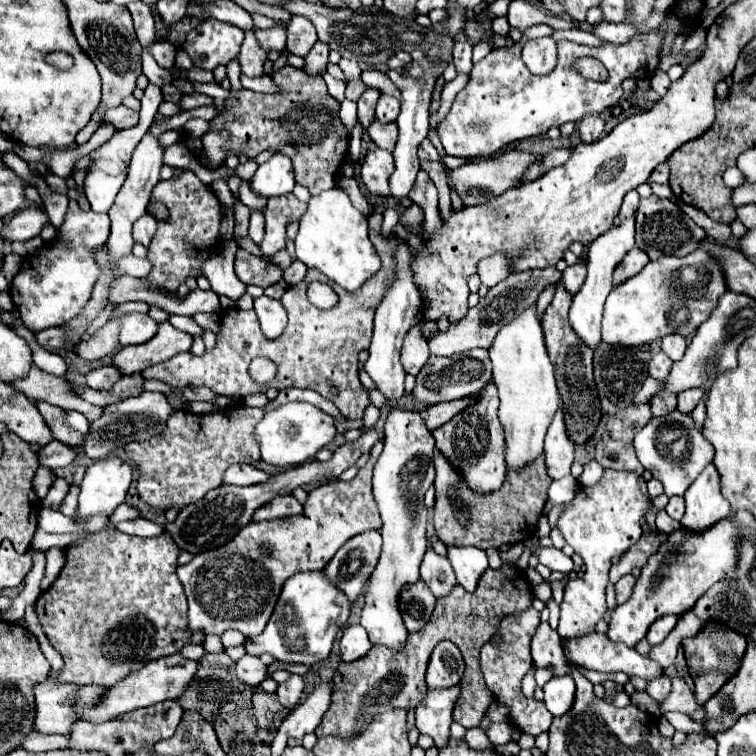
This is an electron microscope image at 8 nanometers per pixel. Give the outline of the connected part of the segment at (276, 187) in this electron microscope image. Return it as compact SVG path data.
M274 153L266 163L258 167L252 177L252 189L264 197L286 195L294 189L294 169L290 157Z

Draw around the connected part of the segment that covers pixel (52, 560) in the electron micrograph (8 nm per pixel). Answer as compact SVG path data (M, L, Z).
M52 547L45 553L46 555L46 567L45 575L41 581L40 588L42 591L46 591L52 583L57 579L61 569L65 564L65 550L58 547Z

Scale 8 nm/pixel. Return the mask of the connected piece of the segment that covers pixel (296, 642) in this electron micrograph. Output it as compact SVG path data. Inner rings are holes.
M324 571L318 573L298 573L290 577L282 587L276 609L256 641L246 641L244 649L248 655L272 655L280 663L302 663L314 665L324 661L330 655L332 643L350 615L350 603L346 595L330 585L324 577Z

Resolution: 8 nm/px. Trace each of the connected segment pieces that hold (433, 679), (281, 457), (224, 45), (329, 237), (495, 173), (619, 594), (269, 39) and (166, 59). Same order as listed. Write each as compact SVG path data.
M450 641L438 643L432 651L426 671L428 689L454 687L460 683L462 675L464 675L464 659L460 649Z
M284 403L274 411L266 413L254 429L254 439L260 447L260 459L274 467L294 467L310 457L336 435L334 419L310 403Z
M206 19L186 35L184 49L192 57L196 67L214 69L218 65L228 65L238 53L244 41L244 31L232 23L222 23L218 19Z
M334 187L310 197L308 209L300 219L300 231L296 235L296 257L312 269L320 269L328 279L356 291L362 283L380 269L380 257L376 255L368 239L366 217L352 207L348 195Z
M506 151L498 157L492 159L482 159L482 161L470 161L460 165L458 169L452 169L448 173L448 181L450 181L450 189L454 189L462 203L468 205L480 205L486 203L498 195L502 195L504 191L514 187L514 181L518 181L518 177L522 177L522 173L526 171L526 165L530 165L530 161L536 161L538 155L532 153L524 153L524 151Z
M624 575L618 583L616 583L616 601L618 603L624 603L624 601L628 601L630 599L630 595L632 595L632 589L634 589L634 583L636 583L636 579L634 579L634 575Z
M278 23L270 29L258 29L258 41L266 45L266 51L286 51L286 23Z
M156 41L154 45L150 45L150 53L154 55L154 59L158 61L160 67L164 69L172 69L174 67L174 57L176 57L176 49L172 43L168 41Z

